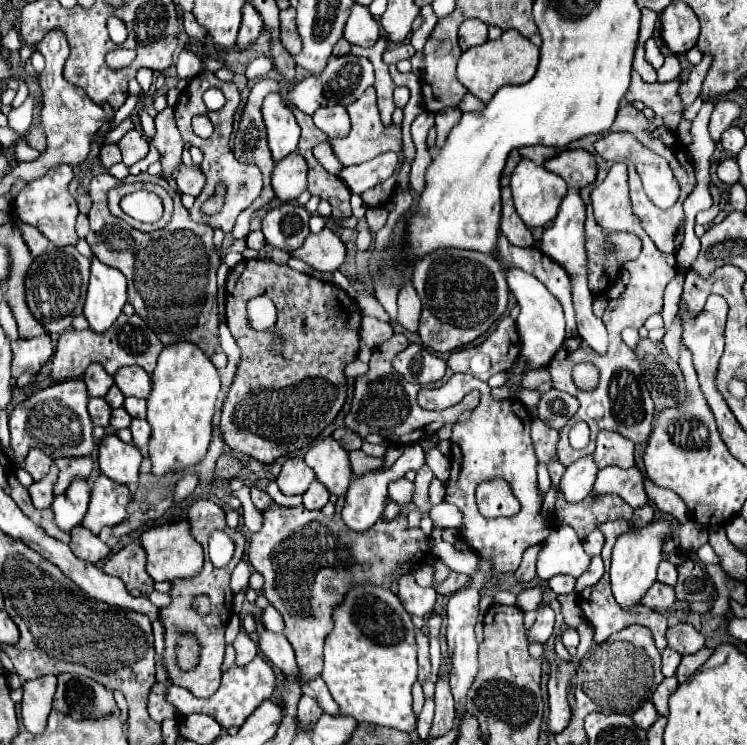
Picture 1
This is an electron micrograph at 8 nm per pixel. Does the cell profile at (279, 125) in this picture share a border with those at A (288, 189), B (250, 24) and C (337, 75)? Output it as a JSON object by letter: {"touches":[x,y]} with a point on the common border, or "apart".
{"A":{"touches":[285,156]},"B":"apart","C":{"touches":[285,101]}}

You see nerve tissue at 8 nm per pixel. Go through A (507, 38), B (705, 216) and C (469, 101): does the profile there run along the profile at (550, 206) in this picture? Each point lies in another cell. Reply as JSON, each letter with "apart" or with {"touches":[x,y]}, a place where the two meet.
{"A":"apart","B":"apart","C":"apart"}

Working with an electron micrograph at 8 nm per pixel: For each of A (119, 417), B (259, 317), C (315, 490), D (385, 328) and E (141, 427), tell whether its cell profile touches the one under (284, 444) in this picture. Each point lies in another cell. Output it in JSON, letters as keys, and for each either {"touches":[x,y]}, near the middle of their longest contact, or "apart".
{"A":"apart","B":{"touches":[249,320]},"C":"apart","D":{"touches":[359,332]},"E":"apart"}

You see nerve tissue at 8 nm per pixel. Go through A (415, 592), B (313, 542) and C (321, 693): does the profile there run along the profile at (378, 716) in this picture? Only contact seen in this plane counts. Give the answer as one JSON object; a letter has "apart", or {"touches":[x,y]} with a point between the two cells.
{"A":{"touches":[403,605]},"B":{"touches":[337,605]},"C":{"touches":[331,694]}}

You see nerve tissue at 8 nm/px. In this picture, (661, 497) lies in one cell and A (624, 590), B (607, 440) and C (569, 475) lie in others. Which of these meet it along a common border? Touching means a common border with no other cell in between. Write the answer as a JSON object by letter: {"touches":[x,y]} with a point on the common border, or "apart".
{"A":{"touches":[683,522]},"B":"apart","C":"apart"}

